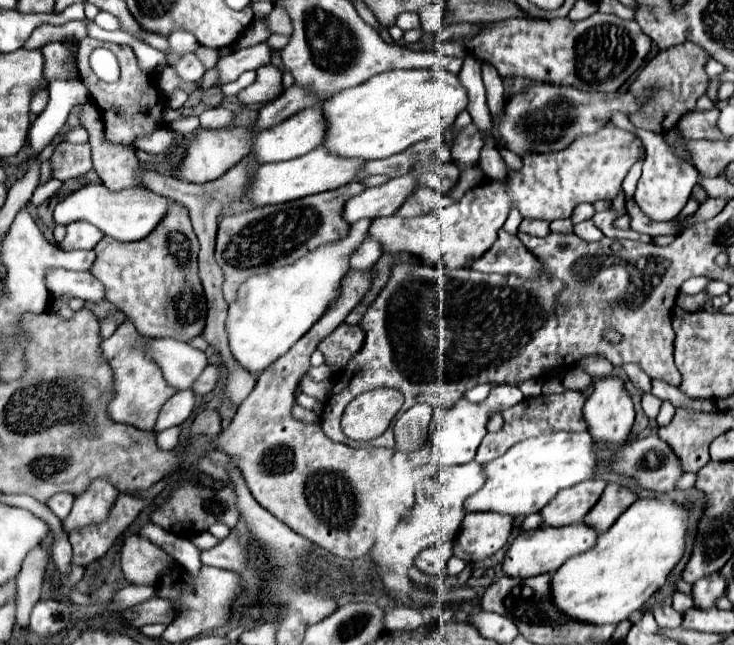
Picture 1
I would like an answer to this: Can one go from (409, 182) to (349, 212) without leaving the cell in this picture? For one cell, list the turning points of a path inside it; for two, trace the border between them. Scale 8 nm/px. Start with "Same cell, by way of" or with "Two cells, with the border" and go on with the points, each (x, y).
Same cell, by way of (363, 211)

